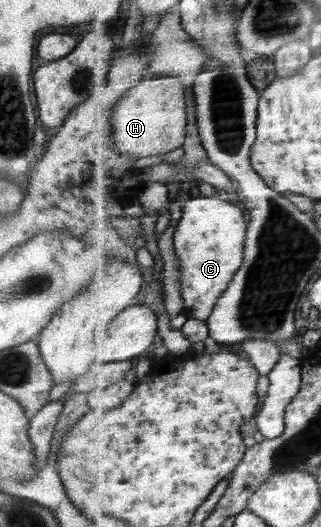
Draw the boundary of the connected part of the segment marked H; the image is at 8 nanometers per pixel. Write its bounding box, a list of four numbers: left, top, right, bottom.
[113,75,190,158]

